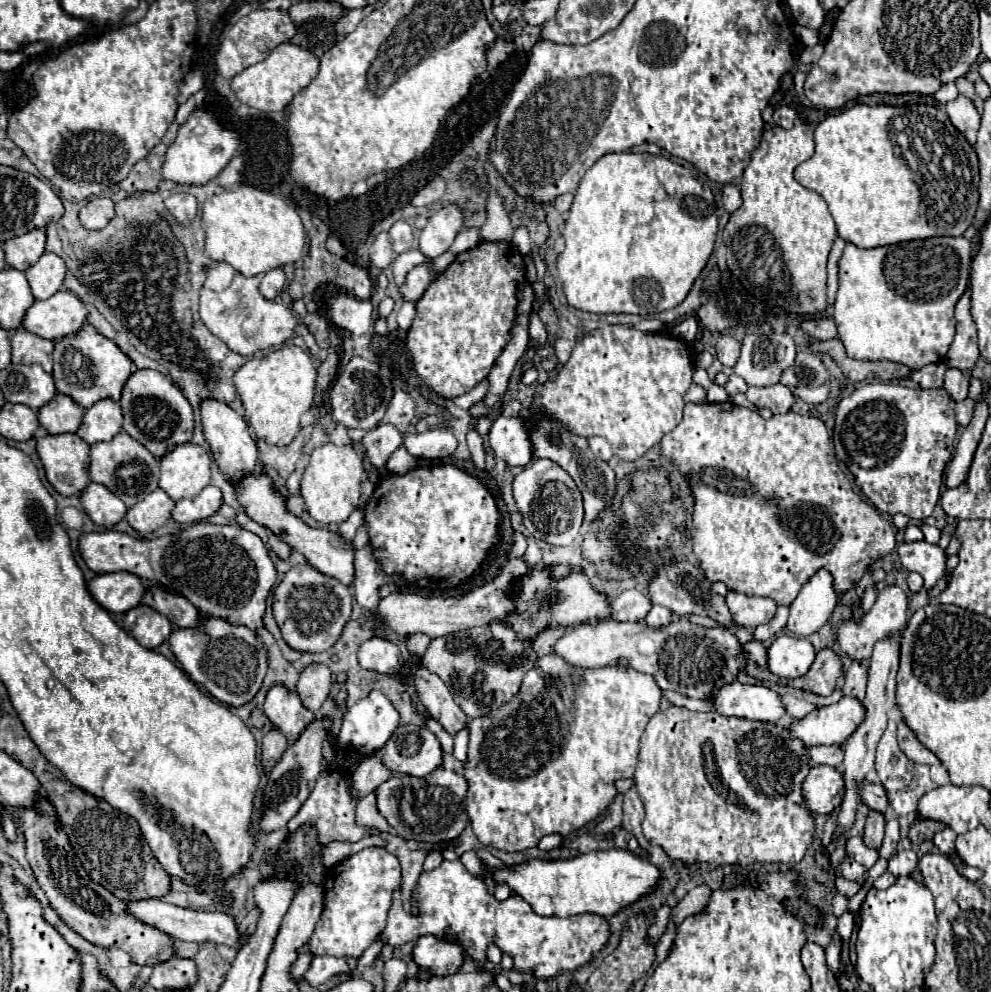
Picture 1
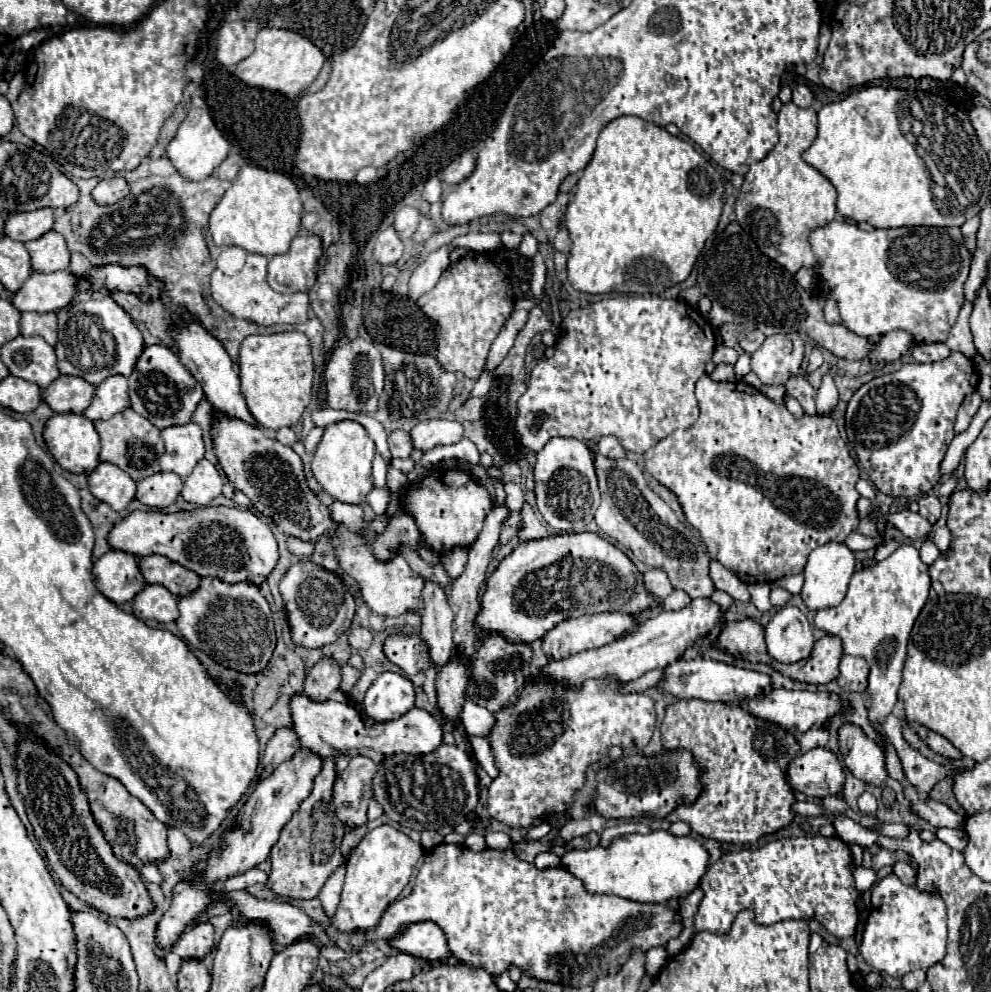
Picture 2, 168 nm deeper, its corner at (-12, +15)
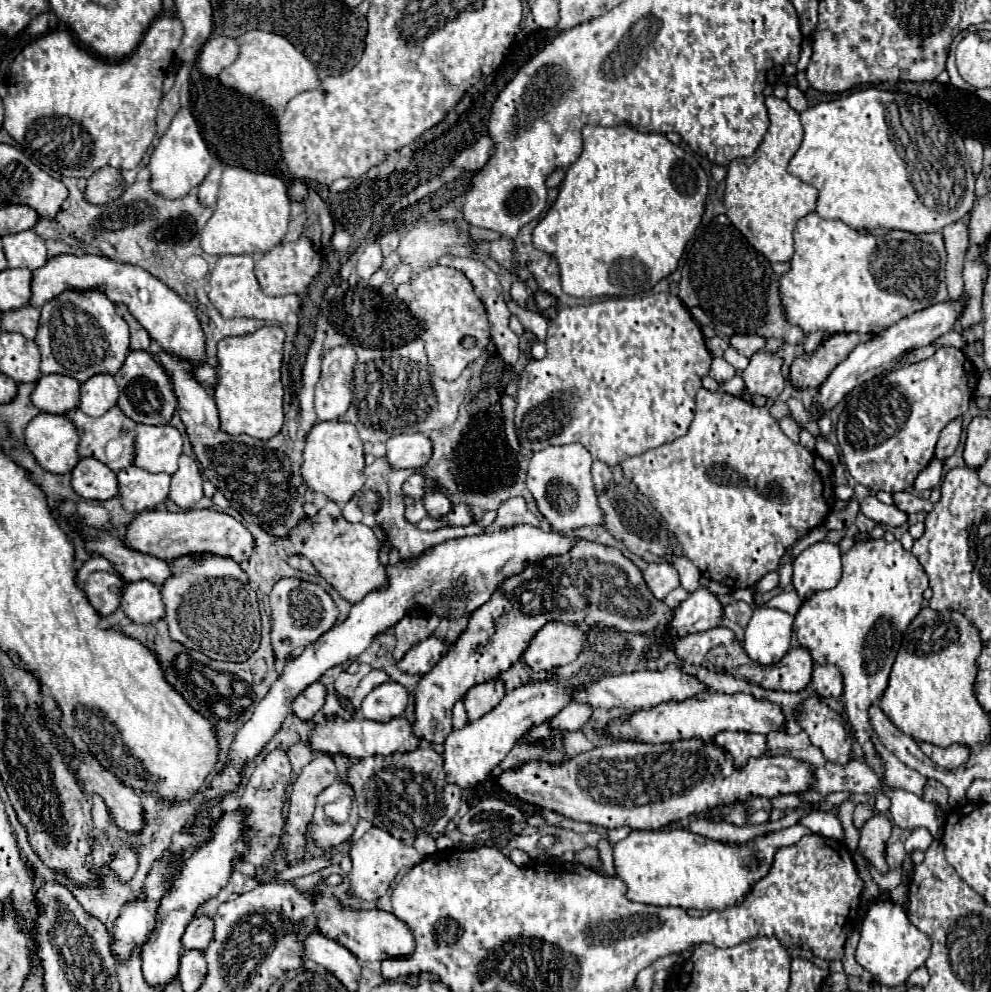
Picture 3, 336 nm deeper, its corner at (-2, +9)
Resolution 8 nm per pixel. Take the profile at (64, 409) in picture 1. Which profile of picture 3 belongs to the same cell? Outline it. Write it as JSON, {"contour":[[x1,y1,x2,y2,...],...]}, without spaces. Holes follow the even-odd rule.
{"contour":[[49,374,39,378,31,394,31,402,41,412,67,414,79,406,79,394,81,394,81,384,75,378]]}

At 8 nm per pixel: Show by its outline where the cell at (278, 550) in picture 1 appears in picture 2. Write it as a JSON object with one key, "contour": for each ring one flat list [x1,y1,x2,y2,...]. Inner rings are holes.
{"contour":[[289,538,287,542,289,552,297,554,297,556,311,556,313,554,313,542,305,542,305,540,297,540,297,538]]}

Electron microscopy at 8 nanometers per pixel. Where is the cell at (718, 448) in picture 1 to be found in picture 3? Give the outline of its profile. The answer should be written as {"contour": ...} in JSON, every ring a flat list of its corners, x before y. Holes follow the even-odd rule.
{"contour":[[705,388,697,392,695,404,695,418,683,438,631,456,621,468,625,478,631,478,639,492,643,492,665,518,669,530,681,542,685,556,705,578,729,590,753,588,765,574,779,568,779,560,791,544,821,526,831,514,835,504,833,464,801,442,789,440,781,432,779,420,775,420,765,406,759,408,743,398,709,392]]}

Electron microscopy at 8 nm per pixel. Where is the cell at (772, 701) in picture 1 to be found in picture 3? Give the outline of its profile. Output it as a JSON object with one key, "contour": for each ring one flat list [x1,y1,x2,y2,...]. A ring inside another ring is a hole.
{"contour":[[667,664,661,670,641,670,641,672,631,672,631,674,617,674,617,676,605,676,597,682,587,684,585,688,577,690,573,694,575,702,589,702,595,708,613,708,613,706,623,706,623,708,651,708,663,702,683,702,687,698,697,698,699,694,707,692,709,688,693,674,687,674,681,670,677,664]]}

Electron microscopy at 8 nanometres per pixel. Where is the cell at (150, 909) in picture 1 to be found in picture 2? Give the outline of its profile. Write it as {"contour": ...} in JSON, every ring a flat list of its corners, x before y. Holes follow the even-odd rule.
{"contour":[[245,890,239,892,229,892,223,898,227,898,231,902,231,908,239,908,239,912,247,918,247,920,265,920,265,924,269,924,269,928,273,928,273,938,277,948,285,948,297,940,311,940,315,946,323,948,323,946,335,946,333,938,327,936,325,926,317,920,313,920,311,916,305,914,305,910,291,906,291,904,281,904,281,902,269,902,269,900,259,900,251,894,247,894]]}

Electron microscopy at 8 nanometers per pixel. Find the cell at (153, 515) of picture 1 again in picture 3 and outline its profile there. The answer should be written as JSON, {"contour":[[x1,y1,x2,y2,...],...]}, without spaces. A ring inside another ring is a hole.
{"contour":[[129,466,117,474,119,498,127,512,139,514,165,502,169,496,169,474,151,474,137,466]]}

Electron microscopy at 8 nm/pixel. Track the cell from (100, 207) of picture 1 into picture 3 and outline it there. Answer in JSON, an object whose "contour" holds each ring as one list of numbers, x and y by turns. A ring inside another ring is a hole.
{"contour":[[105,166,97,170,85,188,85,198,91,204,107,204,123,194,123,178,117,168]]}

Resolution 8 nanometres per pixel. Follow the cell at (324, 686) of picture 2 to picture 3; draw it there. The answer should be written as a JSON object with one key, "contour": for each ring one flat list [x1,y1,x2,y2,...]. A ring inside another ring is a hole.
{"contour":[[313,682,311,686,307,686,291,704,291,710,297,718,301,720,311,720,321,708,323,708,323,702,325,702,325,694,327,694,327,688,321,684,321,682]]}

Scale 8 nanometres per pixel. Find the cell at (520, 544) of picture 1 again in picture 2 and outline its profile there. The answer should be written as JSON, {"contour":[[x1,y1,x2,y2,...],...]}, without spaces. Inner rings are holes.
{"contour":[[513,482,505,484,506,499,505,504,509,510,521,510,523,502,525,502,525,490]]}

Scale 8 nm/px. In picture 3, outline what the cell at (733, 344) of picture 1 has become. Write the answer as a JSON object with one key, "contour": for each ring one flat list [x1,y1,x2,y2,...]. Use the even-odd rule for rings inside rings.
{"contour":[[737,334,737,336,731,338,731,346,733,346,739,354,751,358,755,352,759,352,759,350,765,346,765,338,755,336,755,334]]}

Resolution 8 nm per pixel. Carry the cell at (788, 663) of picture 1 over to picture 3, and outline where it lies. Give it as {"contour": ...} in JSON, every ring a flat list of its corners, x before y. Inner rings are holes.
{"contour":[[755,608,745,628,743,648,753,662,763,666,779,662,791,650,793,616,777,608]]}

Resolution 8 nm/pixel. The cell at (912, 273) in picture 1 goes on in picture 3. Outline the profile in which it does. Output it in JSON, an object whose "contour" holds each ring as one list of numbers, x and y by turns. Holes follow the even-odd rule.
{"contour":[[815,212,801,218,795,226,795,254,791,260,791,270,779,276,781,300,785,304,785,318,791,324,803,328,805,334,825,330,829,334,839,332,861,332,879,334,891,324,927,306,947,302,945,284,945,262,947,252,943,236,939,232,931,234,911,234,901,230,891,230,883,236,871,236,857,232,843,224,841,220,823,220]]}

